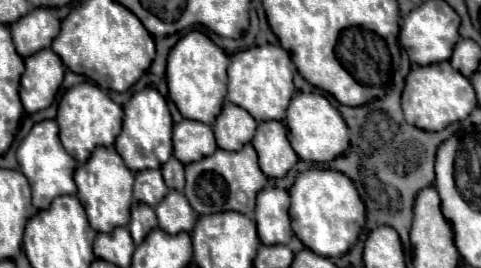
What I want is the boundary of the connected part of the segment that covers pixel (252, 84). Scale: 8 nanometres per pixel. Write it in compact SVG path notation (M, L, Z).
M254 46L250 50L238 52L230 58L228 68L228 100L232 104L240 104L240 108L248 110L250 116L258 122L264 120L284 120L288 102L294 94L292 84L292 62L284 48L280 46Z

